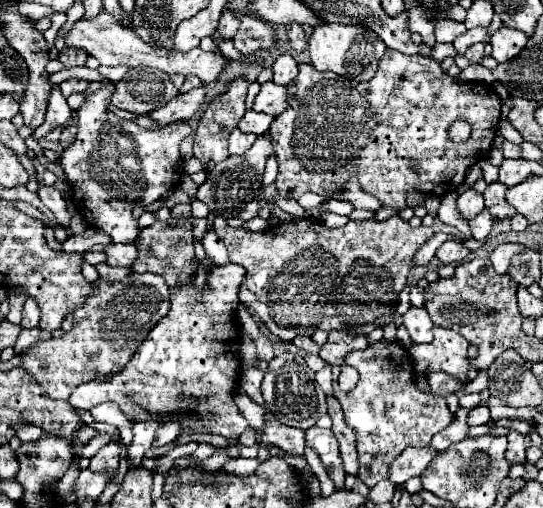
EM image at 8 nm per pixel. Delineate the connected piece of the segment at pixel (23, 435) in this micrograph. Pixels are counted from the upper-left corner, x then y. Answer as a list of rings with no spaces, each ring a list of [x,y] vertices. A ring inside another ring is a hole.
[[[24,426],[18,430],[16,436],[20,438],[20,442],[36,442],[42,436],[42,430],[36,426]]]

